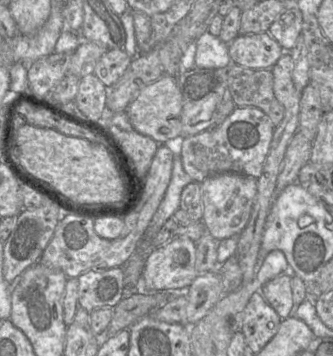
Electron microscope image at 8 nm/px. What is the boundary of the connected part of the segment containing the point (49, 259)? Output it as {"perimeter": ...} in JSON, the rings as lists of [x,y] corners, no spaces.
{"perimeter":[[[159,144],[133,205],[119,217],[123,218],[125,225],[118,238],[107,240],[98,236],[94,230],[95,219],[91,217],[63,213],[39,262],[47,267],[61,270],[68,278],[78,278],[92,269],[122,267],[144,239],[148,226],[164,198],[172,177],[174,157],[175,153],[171,148]]]}

